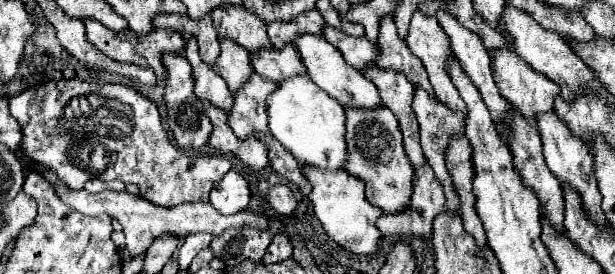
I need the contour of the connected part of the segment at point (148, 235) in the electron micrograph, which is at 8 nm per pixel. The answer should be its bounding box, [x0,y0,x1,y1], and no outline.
[35,168,267,258]

